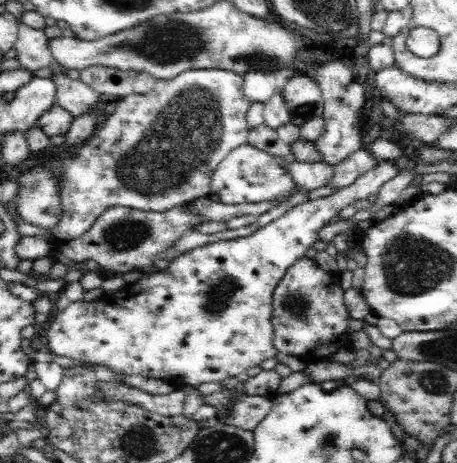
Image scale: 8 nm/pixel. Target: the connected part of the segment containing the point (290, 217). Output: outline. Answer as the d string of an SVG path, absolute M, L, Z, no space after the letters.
M381 161L368 170L364 175L357 177L350 185L342 186L331 195L325 197L310 198L306 202L296 204L288 209L280 217L276 217L273 221L267 225L257 229L252 235L248 237L238 237L237 239L230 239L226 241L213 242L212 245L204 245L204 247L198 247L193 251L184 253L181 257L174 260L170 267L164 270L162 273L154 273L149 277L142 277L140 280L127 284L126 287L120 291L114 293L107 293L97 301L90 301L89 303L80 301L74 301L70 303L66 309L57 311L56 315L52 316L52 323L49 324L46 331L46 343L52 355L60 355L60 357L68 357L68 359L76 359L76 361L92 362L104 366L108 366L116 371L121 371L126 376L143 376L146 378L152 378L156 380L165 380L169 383L174 390L181 390L183 386L191 385L198 386L202 383L216 383L224 385L229 378L234 378L242 373L247 373L248 369L252 367L258 367L261 363L264 363L266 359L272 359L278 355L278 350L274 345L274 339L276 334L274 333L274 325L272 324L273 313L273 297L275 288L280 284L280 281L285 277L286 271L292 268L292 265L298 260L302 260L306 257L306 253L310 249L314 248L316 242L320 240L318 231L322 227L330 224L332 219L336 219L341 209L344 207L350 207L354 205L356 201L362 201L362 199L368 199L370 195L377 195L380 186L386 181L391 180L392 177L398 175L398 169L400 162L395 161Z

